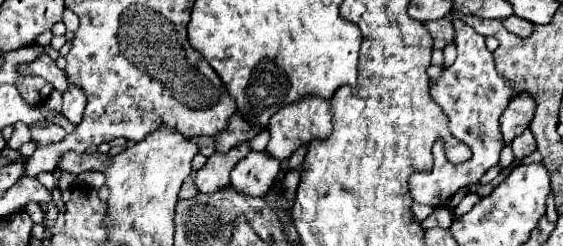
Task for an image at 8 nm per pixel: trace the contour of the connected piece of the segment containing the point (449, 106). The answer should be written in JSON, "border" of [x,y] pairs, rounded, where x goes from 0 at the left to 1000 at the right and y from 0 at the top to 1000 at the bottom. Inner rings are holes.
{"border":[[[805,81],[805,106],[812,130],[812,244],[805,268],[787,285],[787,309],[776,341],[766,341],[766,390],[798,480],[801,545],[837,602],[840,642],[822,667],[801,667],[787,626],[787,569],[773,569],[766,707],[744,699],[726,724],[726,780],[734,813],[773,846],[794,829],[815,764],[844,748],[869,683],[886,659],[886,618],[893,602],[893,569],[886,569],[886,472],[908,407],[908,350],[883,301],[876,220],[861,195],[861,154],[822,81]],[[854,211],[861,211],[869,236],[854,236]]]}

